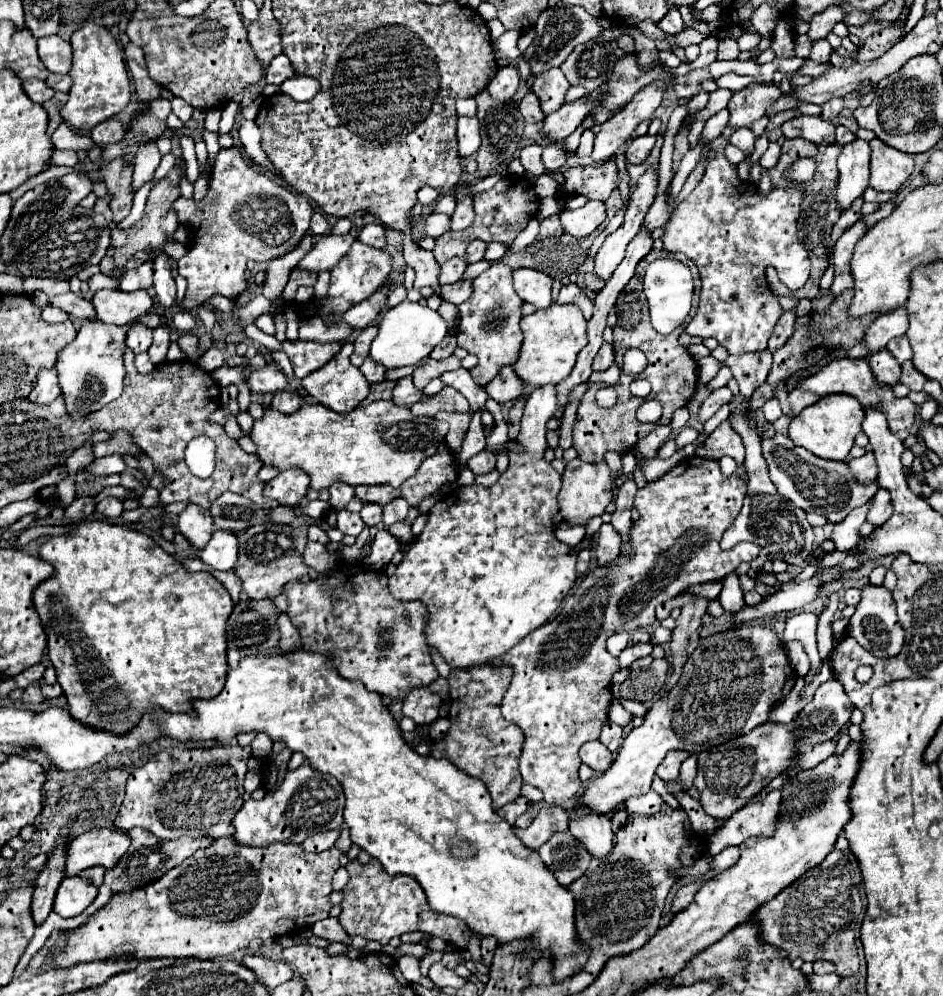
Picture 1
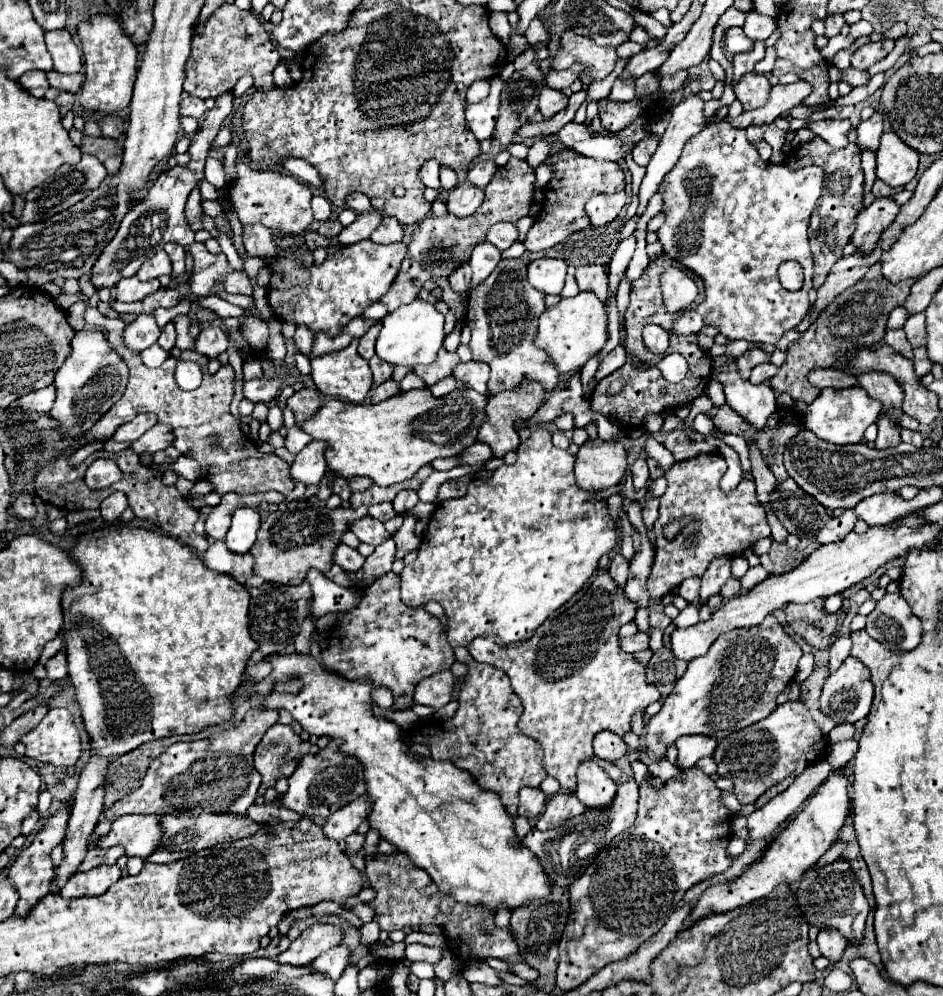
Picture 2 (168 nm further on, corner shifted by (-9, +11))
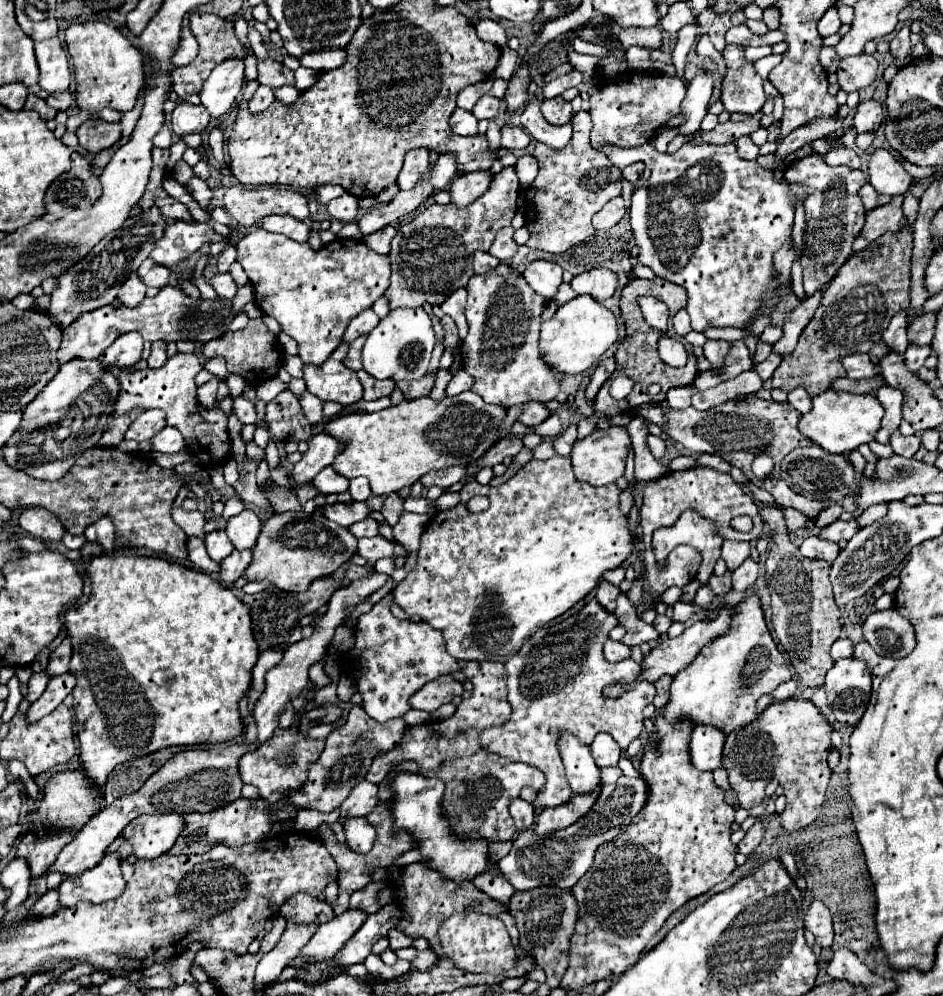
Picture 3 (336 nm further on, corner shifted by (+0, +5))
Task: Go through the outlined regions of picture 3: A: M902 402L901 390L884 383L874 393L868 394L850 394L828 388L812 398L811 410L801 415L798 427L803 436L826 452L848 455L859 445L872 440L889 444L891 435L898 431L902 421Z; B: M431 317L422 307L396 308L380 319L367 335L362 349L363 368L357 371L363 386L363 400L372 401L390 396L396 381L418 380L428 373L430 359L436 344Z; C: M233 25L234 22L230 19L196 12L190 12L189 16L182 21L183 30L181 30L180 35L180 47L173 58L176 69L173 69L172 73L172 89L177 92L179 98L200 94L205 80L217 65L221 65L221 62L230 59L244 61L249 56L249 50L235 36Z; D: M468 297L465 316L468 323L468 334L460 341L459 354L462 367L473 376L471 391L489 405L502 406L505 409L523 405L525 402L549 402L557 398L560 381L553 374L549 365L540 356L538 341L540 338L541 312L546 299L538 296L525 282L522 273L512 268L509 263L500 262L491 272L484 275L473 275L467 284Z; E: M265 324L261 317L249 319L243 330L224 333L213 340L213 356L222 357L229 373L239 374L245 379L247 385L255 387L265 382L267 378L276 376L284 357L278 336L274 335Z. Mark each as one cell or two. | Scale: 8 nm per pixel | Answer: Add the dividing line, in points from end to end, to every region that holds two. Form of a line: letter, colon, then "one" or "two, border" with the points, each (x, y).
A: two, border (874, 393), (883, 408), (880, 424), (873, 435), (874, 439)
B: two, border (361, 369), (365, 369), (379, 379), (390, 377), (396, 380)
C: two, border (188, 17), (189, 31), (195, 38), (198, 49), (196, 56), (191, 61), (176, 67)
D: one
E: one

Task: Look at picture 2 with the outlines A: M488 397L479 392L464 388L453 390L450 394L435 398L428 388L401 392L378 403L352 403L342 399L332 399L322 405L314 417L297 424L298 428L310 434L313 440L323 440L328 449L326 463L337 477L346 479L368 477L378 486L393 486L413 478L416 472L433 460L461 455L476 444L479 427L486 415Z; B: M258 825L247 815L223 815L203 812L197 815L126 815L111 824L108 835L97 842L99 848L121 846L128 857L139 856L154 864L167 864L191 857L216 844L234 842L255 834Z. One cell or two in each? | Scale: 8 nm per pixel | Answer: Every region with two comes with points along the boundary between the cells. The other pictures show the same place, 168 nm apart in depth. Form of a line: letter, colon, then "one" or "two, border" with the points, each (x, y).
A: one
B: two, border (161, 817), (159, 821), (162, 829), (160, 843), (145, 859)

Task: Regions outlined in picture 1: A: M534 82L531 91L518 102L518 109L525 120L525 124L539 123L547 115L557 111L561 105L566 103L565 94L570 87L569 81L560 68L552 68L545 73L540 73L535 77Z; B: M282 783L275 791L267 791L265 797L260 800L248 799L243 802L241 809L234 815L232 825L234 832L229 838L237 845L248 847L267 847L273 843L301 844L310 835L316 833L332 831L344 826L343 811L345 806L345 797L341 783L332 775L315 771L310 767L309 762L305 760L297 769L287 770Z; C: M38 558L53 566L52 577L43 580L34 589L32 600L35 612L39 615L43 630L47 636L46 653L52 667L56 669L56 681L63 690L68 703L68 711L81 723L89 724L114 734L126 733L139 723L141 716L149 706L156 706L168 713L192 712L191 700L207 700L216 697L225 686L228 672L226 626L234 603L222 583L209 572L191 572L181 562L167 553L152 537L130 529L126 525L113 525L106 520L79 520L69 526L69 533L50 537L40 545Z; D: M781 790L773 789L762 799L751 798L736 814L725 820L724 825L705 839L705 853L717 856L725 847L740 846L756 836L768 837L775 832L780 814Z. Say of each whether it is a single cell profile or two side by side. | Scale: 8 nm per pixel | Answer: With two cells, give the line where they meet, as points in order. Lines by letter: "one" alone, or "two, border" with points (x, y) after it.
A: two, border (532, 90), (538, 98), (540, 108), (546, 115)
B: one
C: one
D: one

